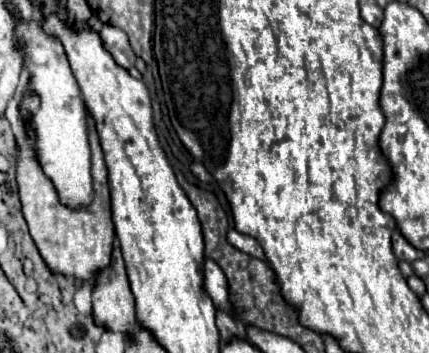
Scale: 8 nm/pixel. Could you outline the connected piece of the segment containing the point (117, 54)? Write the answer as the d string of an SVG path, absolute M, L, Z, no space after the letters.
M105 24L103 30L99 32L99 36L103 40L105 50L113 56L113 60L121 68L129 70L135 64L135 54L133 54L133 50L129 46L129 38L127 38L127 34L121 28L115 28L115 26Z

